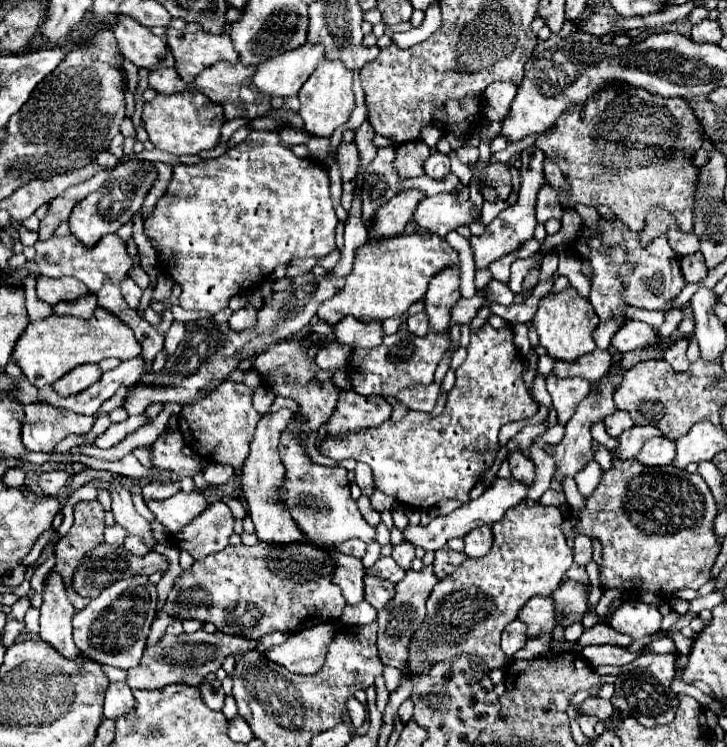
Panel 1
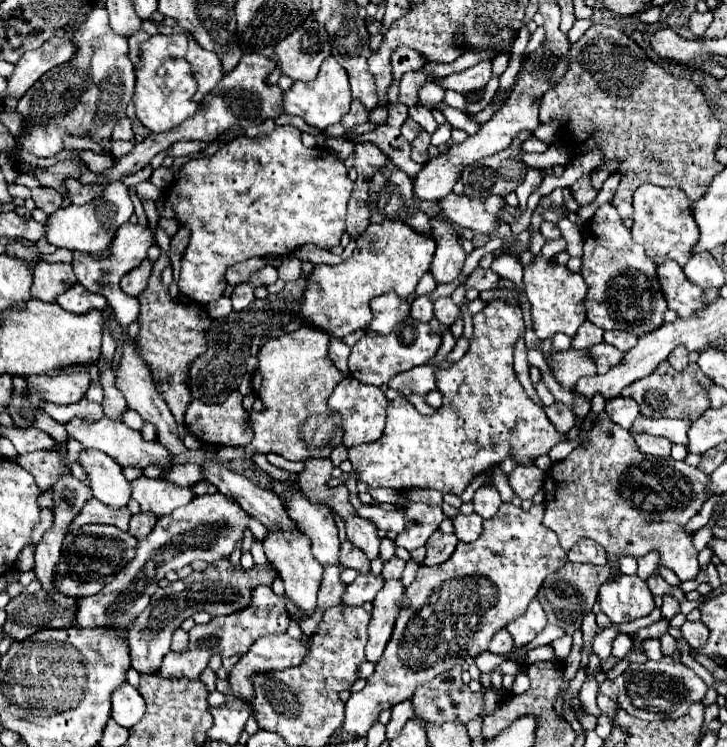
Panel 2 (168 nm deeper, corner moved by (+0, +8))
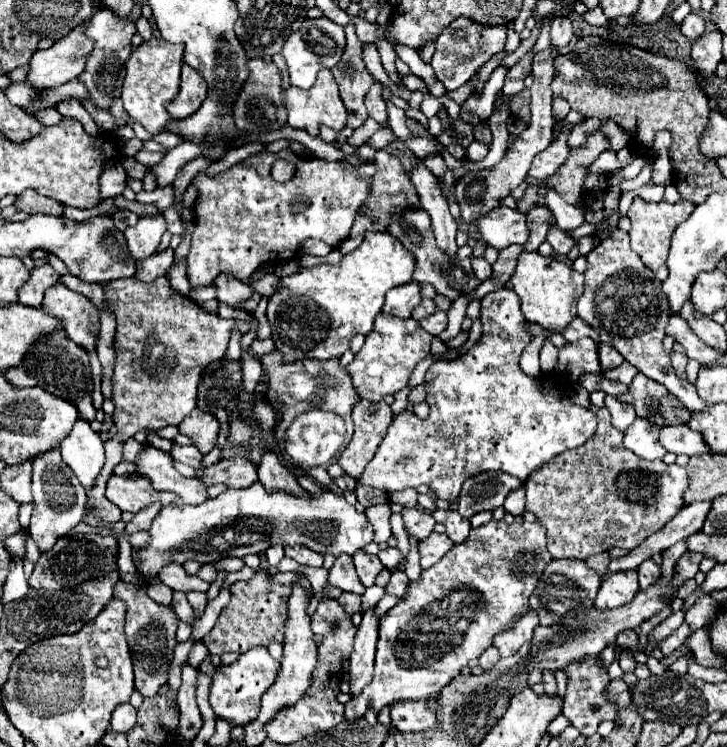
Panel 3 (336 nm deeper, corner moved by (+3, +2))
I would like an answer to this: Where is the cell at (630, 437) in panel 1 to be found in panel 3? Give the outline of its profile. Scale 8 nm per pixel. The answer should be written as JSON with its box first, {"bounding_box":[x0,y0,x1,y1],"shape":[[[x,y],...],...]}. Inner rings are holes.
{"bounding_box":[659,425,709,457],"shape":[[[687,425],[663,427],[659,441],[669,453],[675,453],[675,455],[685,453],[691,457],[691,455],[699,455],[699,453],[709,451],[703,435],[699,435],[697,431],[691,431]]]}

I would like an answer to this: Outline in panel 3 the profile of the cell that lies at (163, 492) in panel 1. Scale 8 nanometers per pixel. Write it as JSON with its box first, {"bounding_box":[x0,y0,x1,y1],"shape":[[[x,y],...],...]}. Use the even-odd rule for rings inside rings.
{"bounding_box":[201,457,257,489],"shape":[[[247,457],[221,459],[215,465],[205,467],[201,481],[207,483],[207,487],[215,483],[223,483],[233,489],[243,489],[257,481],[257,465]]]}

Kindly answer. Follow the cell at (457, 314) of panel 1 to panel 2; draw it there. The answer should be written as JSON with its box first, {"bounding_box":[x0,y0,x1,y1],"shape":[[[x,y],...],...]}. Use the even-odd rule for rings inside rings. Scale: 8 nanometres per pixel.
{"bounding_box":[434,297,460,325],"shape":[[[440,297],[434,303],[434,317],[444,325],[452,325],[460,315],[460,307],[450,297]]]}

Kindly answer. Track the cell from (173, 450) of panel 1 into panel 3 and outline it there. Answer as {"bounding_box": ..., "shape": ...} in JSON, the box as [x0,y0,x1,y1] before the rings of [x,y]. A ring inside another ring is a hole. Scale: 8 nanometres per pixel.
{"bounding_box":[285,547,323,567],"shape":[[[285,547],[285,555],[295,559],[301,565],[309,565],[309,567],[321,567],[323,565],[323,557],[315,555],[315,551],[305,549],[305,547]]]}

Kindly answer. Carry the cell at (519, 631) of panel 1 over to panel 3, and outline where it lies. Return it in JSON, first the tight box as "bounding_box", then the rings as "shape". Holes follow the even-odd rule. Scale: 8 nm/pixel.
{"bounding_box":[479,647,499,671],"shape":[[[489,647],[489,649],[479,657],[479,667],[485,669],[485,671],[489,671],[497,661],[499,661],[499,653],[495,651],[495,647]]]}

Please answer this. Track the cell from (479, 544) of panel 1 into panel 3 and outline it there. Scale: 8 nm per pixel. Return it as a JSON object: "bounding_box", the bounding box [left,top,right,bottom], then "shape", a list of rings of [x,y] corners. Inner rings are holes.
{"bounding_box":[431,509,471,543],"shape":[[[435,509],[435,511],[431,511],[431,515],[435,517],[437,523],[445,525],[447,535],[449,535],[449,539],[453,543],[463,543],[467,539],[469,529],[471,529],[469,519],[463,519],[457,511],[451,511],[451,509],[445,509],[445,511],[443,509]]]}

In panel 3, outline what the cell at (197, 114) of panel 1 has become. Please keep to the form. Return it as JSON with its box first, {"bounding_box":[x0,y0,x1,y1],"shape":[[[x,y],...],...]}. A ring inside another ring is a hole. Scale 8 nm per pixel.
{"bounding_box":[121,37,183,135],"shape":[[[151,37],[149,41],[143,41],[139,47],[135,47],[131,51],[129,61],[125,63],[127,75],[121,87],[121,99],[125,103],[125,111],[133,121],[141,123],[151,135],[159,135],[171,121],[171,117],[165,111],[165,105],[179,93],[181,65],[183,65],[183,45],[173,45],[157,37]]]}

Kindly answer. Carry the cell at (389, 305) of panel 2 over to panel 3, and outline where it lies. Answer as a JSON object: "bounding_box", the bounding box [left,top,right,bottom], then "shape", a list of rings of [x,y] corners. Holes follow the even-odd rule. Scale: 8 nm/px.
{"bounding_box":[383,281,421,319],"shape":[[[411,281],[411,283],[405,283],[403,287],[395,287],[387,293],[383,313],[407,319],[407,317],[411,317],[413,307],[417,307],[419,303],[421,303],[421,287],[419,287],[419,283]]]}

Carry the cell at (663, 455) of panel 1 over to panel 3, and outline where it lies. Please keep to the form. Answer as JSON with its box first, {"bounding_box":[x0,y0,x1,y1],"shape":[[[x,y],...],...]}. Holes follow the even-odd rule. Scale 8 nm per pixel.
{"bounding_box":[625,417,667,461],"shape":[[[637,417],[633,425],[625,429],[625,447],[635,455],[639,455],[641,459],[649,461],[663,459],[667,451],[659,443],[659,431],[661,431],[659,425]]]}

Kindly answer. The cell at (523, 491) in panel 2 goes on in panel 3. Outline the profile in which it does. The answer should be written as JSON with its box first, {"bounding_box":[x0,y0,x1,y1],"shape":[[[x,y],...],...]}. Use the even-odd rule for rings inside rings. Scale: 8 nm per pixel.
{"bounding_box":[503,487,525,515],"shape":[[[519,487],[517,491],[513,491],[511,495],[507,495],[507,499],[505,499],[505,503],[503,503],[503,509],[507,511],[507,513],[511,513],[511,515],[523,515],[523,511],[525,511],[525,491],[523,491],[523,487]]]}

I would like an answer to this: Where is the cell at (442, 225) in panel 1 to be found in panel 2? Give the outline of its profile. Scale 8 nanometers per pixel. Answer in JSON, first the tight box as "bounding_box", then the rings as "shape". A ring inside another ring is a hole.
{"bounding_box":[436,193,504,235],"shape":[[[448,193],[446,197],[438,199],[436,205],[450,223],[490,235],[494,231],[494,223],[502,217],[504,199],[496,195],[486,199],[470,199],[468,195]]]}

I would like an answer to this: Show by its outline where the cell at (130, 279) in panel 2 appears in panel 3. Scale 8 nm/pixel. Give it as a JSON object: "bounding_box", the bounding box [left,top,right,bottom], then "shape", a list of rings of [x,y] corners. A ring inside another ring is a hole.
{"bounding_box":[135,247,173,281],"shape":[[[167,247],[165,251],[159,251],[159,253],[151,255],[149,259],[141,259],[137,263],[139,263],[139,271],[135,277],[143,279],[143,281],[153,281],[169,271],[169,267],[173,263],[173,249]]]}

